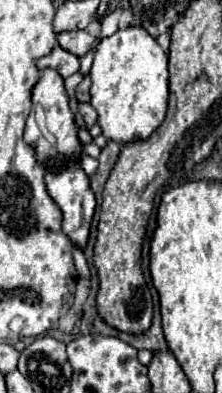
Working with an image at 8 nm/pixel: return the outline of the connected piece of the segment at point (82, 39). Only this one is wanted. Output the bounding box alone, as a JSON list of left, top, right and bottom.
[58,31,96,57]

